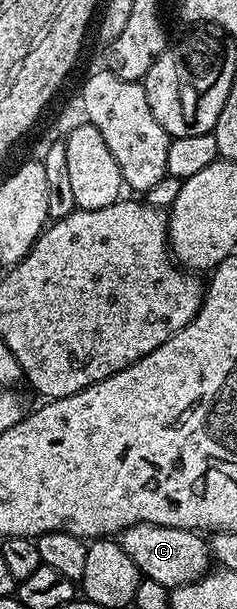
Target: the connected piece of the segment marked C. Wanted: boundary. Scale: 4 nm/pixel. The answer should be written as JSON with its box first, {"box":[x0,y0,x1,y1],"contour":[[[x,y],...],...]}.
{"box":[119,524,211,588],"contour":[[[135,524],[121,531],[119,541],[123,552],[127,552],[131,560],[135,560],[144,577],[170,588],[191,584],[208,574],[211,569],[209,543],[196,530]]]}

